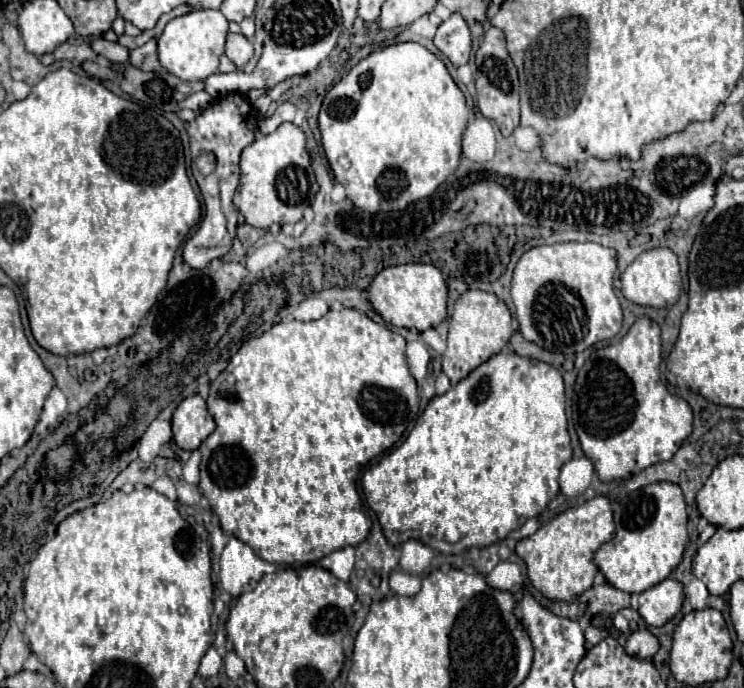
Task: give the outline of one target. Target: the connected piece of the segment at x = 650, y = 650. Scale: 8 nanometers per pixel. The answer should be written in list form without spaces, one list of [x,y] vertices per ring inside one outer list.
[[[636,629],[628,635],[624,649],[638,659],[652,659],[658,647],[660,647],[658,639],[648,629]]]

